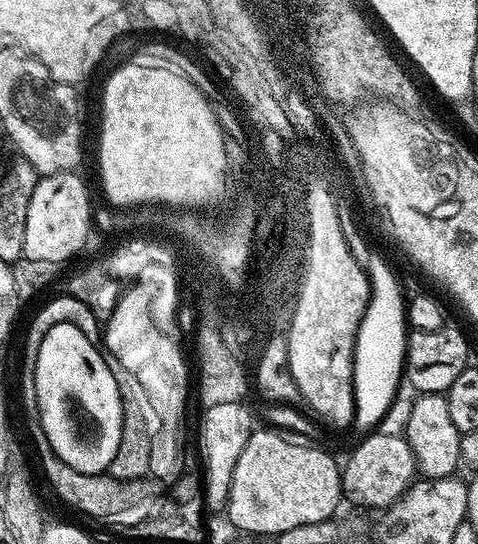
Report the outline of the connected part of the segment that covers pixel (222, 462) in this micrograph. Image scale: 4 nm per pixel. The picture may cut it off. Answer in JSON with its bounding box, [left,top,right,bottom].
[199,401,253,512]

